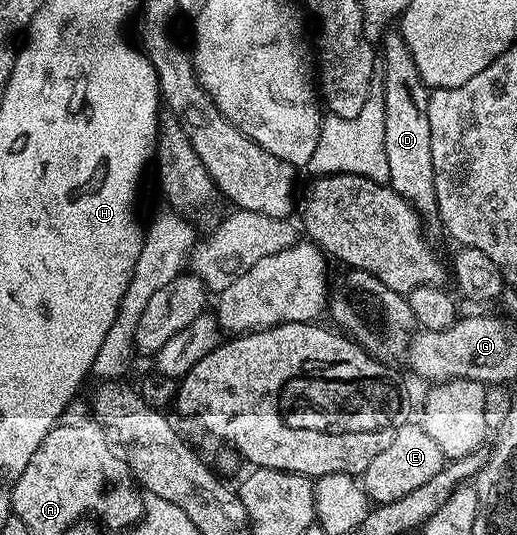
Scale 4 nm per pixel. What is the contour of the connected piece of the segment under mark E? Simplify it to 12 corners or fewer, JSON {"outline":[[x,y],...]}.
{"outline":[[403,427],[360,474],[371,502],[424,487],[447,461],[426,429]]}

